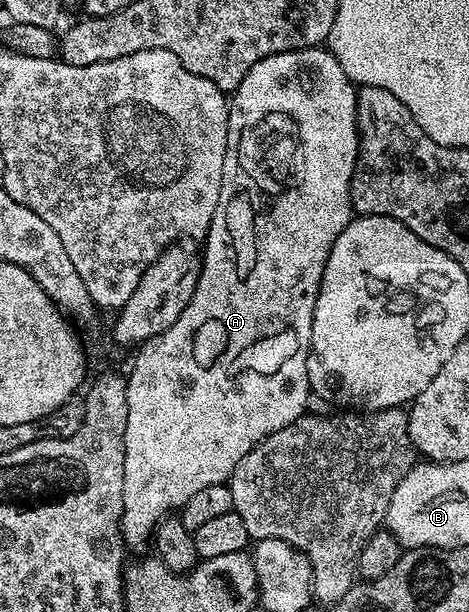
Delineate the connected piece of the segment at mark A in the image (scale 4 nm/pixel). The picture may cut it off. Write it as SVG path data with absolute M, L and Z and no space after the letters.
M317 47L315 49L295 49L294 51L286 51L278 55L270 55L258 63L254 63L254 67L250 67L250 71L246 71L242 83L238 83L236 92L231 94L228 107L226 159L222 163L222 191L218 195L218 207L214 211L214 219L208 228L208 236L205 237L202 242L204 253L202 252L200 278L194 287L194 295L190 299L190 303L186 303L186 311L182 311L182 315L178 315L178 319L174 319L174 323L170 327L166 327L166 331L162 331L162 335L154 335L154 339L144 342L143 345L135 350L136 358L132 361L132 374L127 374L126 377L128 383L128 394L126 395L128 414L126 415L126 435L124 436L124 478L122 479L122 519L120 520L120 533L124 537L125 546L132 547L132 545L144 545L147 541L149 544L149 542L153 540L155 531L160 522L173 511L183 509L186 499L192 498L196 492L204 490L205 487L214 487L215 485L231 482L234 467L238 467L238 463L242 463L244 456L246 456L258 442L262 439L266 439L274 431L278 431L282 427L294 423L299 417L305 416L306 410L309 408L309 406L307 407L308 397L310 398L308 354L312 347L314 307L318 299L318 291L322 283L326 259L330 259L330 251L334 247L338 235L342 235L342 231L354 217L352 200L350 199L350 187L352 186L352 176L356 170L356 158L360 155L360 128L356 126L357 92L357 86L346 75L346 71L342 71L342 67L338 63L336 56L333 55L332 50L327 47Z

